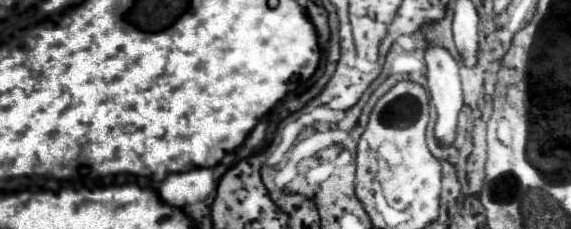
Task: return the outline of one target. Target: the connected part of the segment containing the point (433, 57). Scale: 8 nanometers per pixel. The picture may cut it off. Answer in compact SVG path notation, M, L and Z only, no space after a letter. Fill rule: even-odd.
M429 47L425 53L427 61L427 87L431 101L437 109L435 137L443 145L455 141L457 115L463 107L463 91L459 79L459 63L447 49Z

